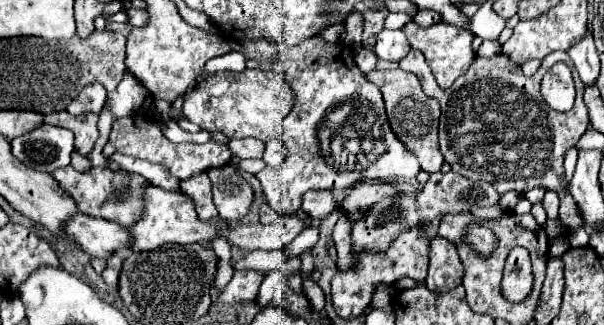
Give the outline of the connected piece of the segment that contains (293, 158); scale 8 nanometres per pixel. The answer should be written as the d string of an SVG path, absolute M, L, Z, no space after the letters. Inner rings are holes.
M319 35L305 39L295 47L283 47L281 43L271 41L231 41L233 51L243 53L247 59L255 61L269 61L279 63L283 67L287 83L291 83L297 103L293 111L283 121L283 143L289 151L287 159L281 163L281 169L263 169L255 177L261 181L263 193L279 215L293 215L299 211L299 195L311 189L347 189L363 179L415 179L421 171L417 157L407 151L407 147L395 137L389 127L383 97L379 95L377 87L365 79L359 71L357 63L353 61L353 49L345 43L329 45ZM367 137L367 153L361 153L361 141Z

